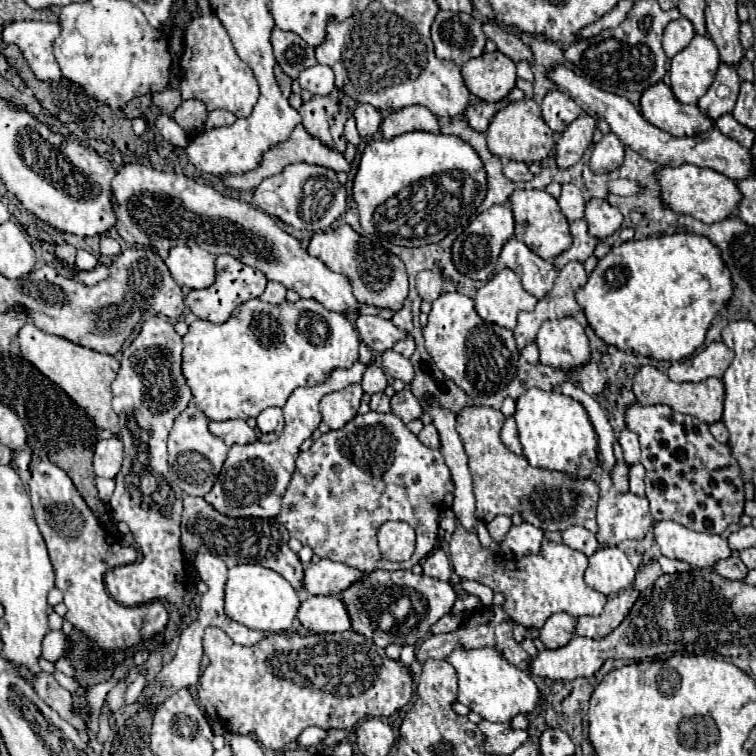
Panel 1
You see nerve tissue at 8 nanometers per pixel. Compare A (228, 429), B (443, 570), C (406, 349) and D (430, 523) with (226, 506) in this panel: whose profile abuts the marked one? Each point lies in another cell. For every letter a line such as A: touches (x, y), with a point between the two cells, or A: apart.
A: touches (242, 444)
B: apart
C: apart
D: touches (287, 484)

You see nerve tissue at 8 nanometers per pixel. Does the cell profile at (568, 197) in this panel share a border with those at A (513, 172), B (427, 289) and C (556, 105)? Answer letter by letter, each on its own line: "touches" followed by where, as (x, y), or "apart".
A: apart
B: apart
C: apart

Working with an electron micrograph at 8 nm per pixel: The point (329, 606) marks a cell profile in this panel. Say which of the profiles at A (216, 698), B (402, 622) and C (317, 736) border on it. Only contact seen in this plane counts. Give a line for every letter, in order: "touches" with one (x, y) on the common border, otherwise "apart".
A: touches (328, 632)
B: touches (347, 611)
C: apart

